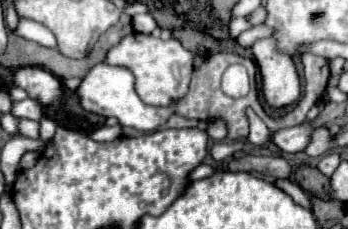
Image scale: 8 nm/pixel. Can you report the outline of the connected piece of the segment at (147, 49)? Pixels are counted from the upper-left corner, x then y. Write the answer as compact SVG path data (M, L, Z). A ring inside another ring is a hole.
M135 32L121 38L121 42L105 54L105 64L131 70L131 74L135 76L135 92L145 104L169 106L173 100L185 96L189 88L189 80L193 74L193 52L185 50L175 38L161 40L153 38L151 34Z

